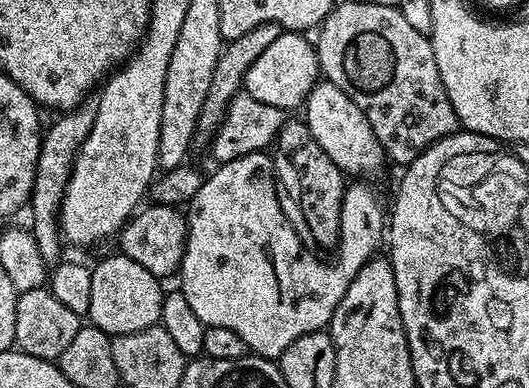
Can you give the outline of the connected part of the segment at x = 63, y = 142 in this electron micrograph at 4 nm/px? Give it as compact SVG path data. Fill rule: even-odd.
M88 96L74 110L55 117L58 119L51 124L50 130L48 126L42 136L42 147L38 157L38 167L34 177L34 193L32 195L32 207L34 206L32 233L36 244L40 248L40 256L48 264L57 263L63 257L62 246L64 247L64 239L58 224L62 197L70 179L70 169L74 167L74 158L83 140L86 139L88 132L91 131L92 124L95 123L97 111L97 99Z

